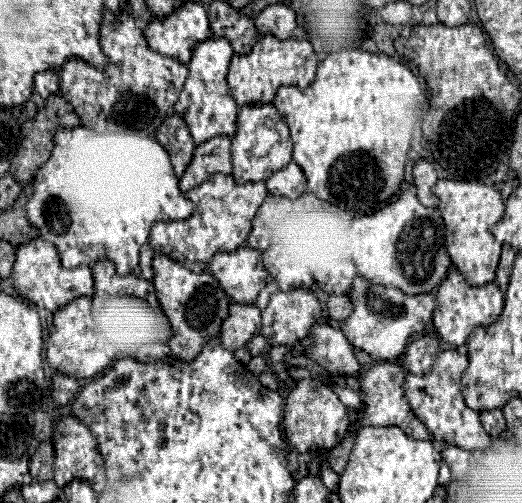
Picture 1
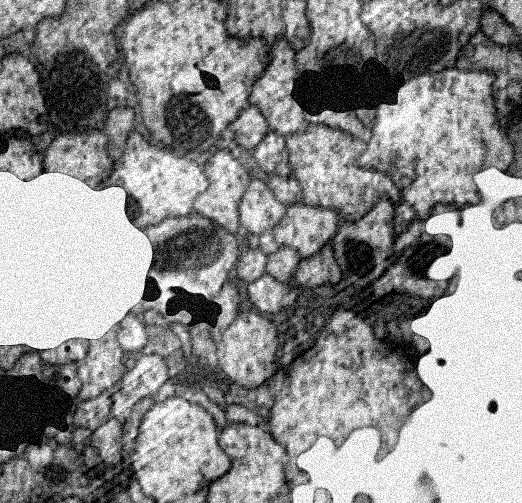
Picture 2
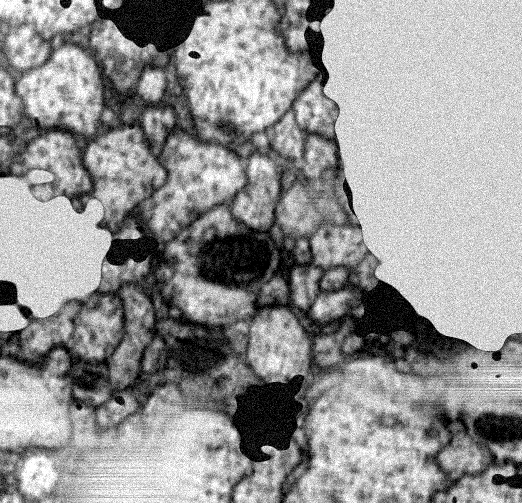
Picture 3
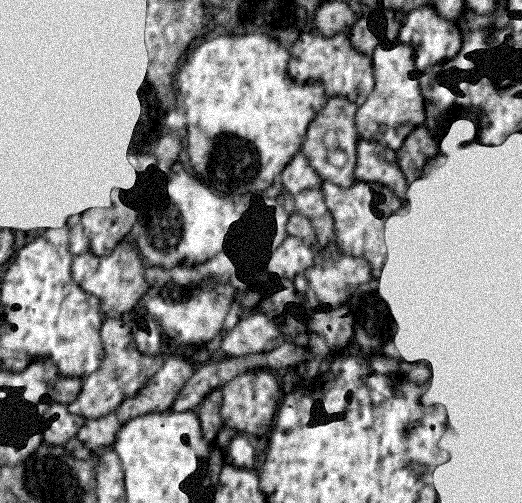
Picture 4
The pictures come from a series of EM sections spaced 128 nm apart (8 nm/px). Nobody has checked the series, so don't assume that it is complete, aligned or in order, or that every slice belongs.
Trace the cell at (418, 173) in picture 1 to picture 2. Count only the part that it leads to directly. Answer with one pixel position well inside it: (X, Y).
(118, 120)

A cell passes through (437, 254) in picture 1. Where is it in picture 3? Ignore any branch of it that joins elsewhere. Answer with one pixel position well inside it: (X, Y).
(200, 175)

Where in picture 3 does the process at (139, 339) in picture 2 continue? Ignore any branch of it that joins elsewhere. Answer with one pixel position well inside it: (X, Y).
(154, 356)

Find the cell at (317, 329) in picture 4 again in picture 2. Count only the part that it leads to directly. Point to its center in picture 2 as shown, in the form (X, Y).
(319, 270)

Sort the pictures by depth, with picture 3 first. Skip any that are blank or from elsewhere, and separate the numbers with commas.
3, 2, 4, 1

